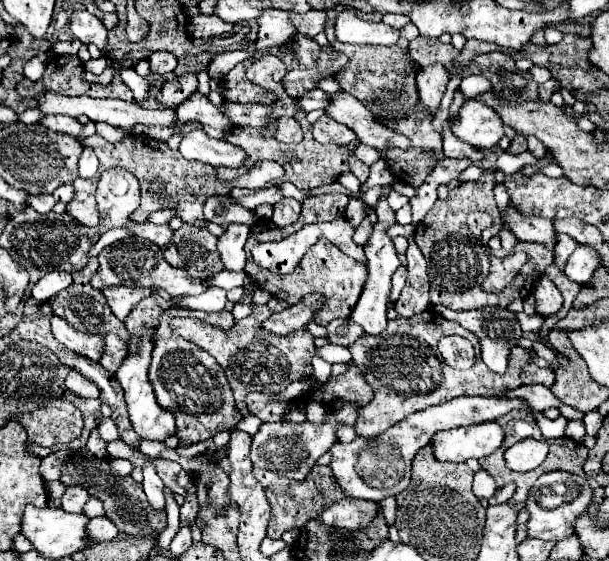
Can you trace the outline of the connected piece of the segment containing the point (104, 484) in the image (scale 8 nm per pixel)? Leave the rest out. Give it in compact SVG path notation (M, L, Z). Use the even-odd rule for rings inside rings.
M89 458L71 460L63 468L61 482L77 482L77 484L83 484L85 488L89 488L91 494L103 502L107 518L111 518L121 532L127 532L127 534L155 534L155 528L165 528L167 526L165 514L153 514L153 510L149 510L149 502L145 502L145 492L143 492L141 484L137 484L131 476L129 478L115 478L111 474L109 462L103 462L99 458L95 458L95 460L89 460Z

